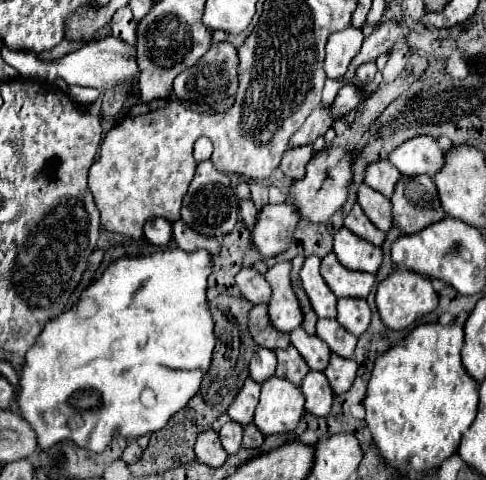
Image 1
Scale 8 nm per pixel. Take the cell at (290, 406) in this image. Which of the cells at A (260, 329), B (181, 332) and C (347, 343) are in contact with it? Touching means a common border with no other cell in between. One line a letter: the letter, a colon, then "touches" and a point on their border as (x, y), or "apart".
A: apart
B: apart
C: apart

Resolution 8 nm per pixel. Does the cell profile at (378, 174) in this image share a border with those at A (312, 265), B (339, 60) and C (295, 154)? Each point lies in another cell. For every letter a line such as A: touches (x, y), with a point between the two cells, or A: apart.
A: apart
B: apart
C: apart

